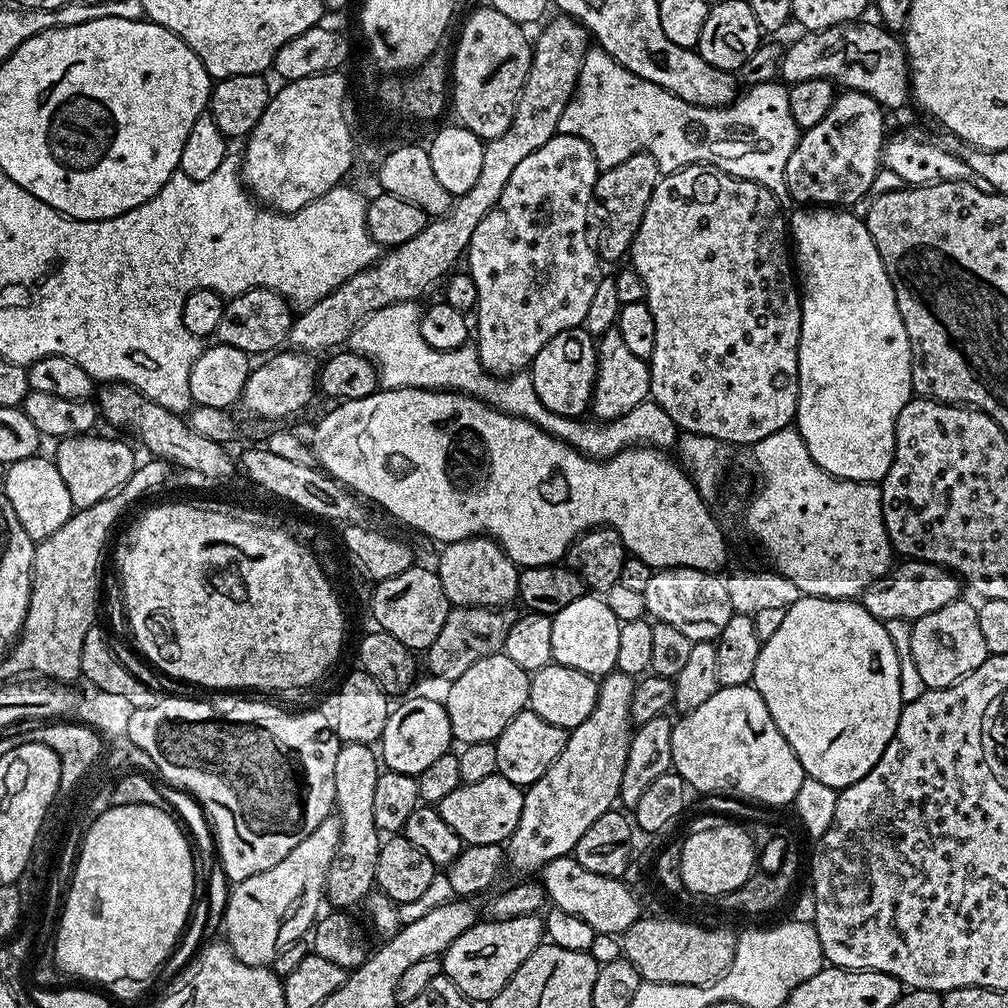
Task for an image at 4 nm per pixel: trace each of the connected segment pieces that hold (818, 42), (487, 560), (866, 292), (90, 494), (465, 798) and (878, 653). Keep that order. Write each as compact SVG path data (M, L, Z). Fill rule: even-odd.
M879 23L835 24L817 32L805 31L784 49L779 75L789 85L807 80L830 80L833 85L865 92L884 110L900 110L910 100L908 56L899 35Z
M471 536L468 540L454 540L443 545L440 561L434 564L434 571L440 577L442 590L446 590L449 605L457 608L503 608L517 599L520 568L506 555L500 545L487 536Z
M804 206L793 211L790 216L790 244L794 249L794 264L798 269L798 284L802 289L800 309L802 310L802 330L800 331L800 349L798 350L798 370L800 371L800 393L796 407L794 427L804 440L809 456L818 467L826 470L837 480L863 480L879 482L890 470L892 451L896 445L896 423L902 406L913 399L912 391L912 347L906 338L906 326L902 314L898 314L898 302L894 298L894 286L886 274L886 266L870 238L867 223L861 217L848 210L837 210L832 206Z
M96 435L67 436L55 445L54 463L58 474L62 474L62 482L66 482L66 490L70 490L70 502L76 510L94 506L94 502L102 502L113 492L118 492L138 465L138 458L126 441L107 440Z
M497 774L482 778L482 782L461 784L458 790L453 790L446 794L446 798L442 798L438 810L442 814L442 822L446 822L446 826L450 826L450 830L454 830L454 834L458 834L465 845L503 845L514 834L518 818L522 818L523 801L521 785Z
M801 595L800 600L796 600L792 605L787 605L784 608L784 617L782 618L782 626L778 626L777 632L775 632L768 640L763 641L760 646L760 653L757 658L757 665L754 666L754 674L751 683L758 690L758 694L762 694L762 702L766 702L766 710L770 710L770 718L774 718L774 726L778 726L778 730L782 734L782 738L786 738L788 745L794 750L794 754L798 758L798 762L803 766L805 773L811 779L818 782L826 782L826 786L830 786L834 789L845 788L850 786L854 782L858 782L874 765L878 762L878 758L882 758L882 754L886 750L886 746L890 742L890 738L894 738L894 730L898 726L898 718L900 717L900 709L902 707L902 701L900 699L900 671L898 670L898 654L894 650L894 642L890 642L890 634L886 634L883 623L879 620L875 620L872 615L864 609L864 605L857 602L855 599L849 598L847 600L827 600L821 596L806 596Z

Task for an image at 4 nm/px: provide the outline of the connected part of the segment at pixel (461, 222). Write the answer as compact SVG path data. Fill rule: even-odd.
M560 14L557 17L557 20L550 21L534 36L532 65L516 100L514 118L510 126L506 126L506 134L485 143L482 170L478 170L474 186L470 186L466 194L455 197L452 207L443 218L429 219L422 234L414 234L410 242L402 242L396 248L387 249L375 264L342 282L342 286L326 294L326 298L303 309L293 319L288 331L287 343L295 351L317 354L339 349L364 321L365 316L372 316L391 304L420 298L435 280L443 281L459 265L456 264L459 260L461 263L474 230L478 230L478 222L482 222L498 198L502 198L502 190L506 190L506 182L510 182L510 174L514 174L518 162L534 154L538 146L546 146L546 142L557 135L558 118L562 118L562 110L566 110L568 101L576 91L576 79L580 77L580 67L590 47L588 29L571 16Z

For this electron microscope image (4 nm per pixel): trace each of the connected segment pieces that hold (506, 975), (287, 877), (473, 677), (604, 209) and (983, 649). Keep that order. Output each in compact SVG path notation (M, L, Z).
M539 915L505 920L481 919L472 924L470 930L458 934L458 938L454 938L442 953L443 975L448 976L468 1000L490 1001L506 986L506 982L510 982L510 978L514 978L518 966L534 954L544 939L544 922Z
M329 818L314 830L278 866L270 866L270 870L262 870L262 874L254 874L245 880L235 881L231 885L228 901L224 903L224 936L228 949L246 966L262 968L271 965L272 959L276 957L276 951L285 944L292 944L296 940L304 940L309 935L310 929L316 924L321 915L320 900L325 899L326 885L328 882L328 871L332 865L332 859L340 848L340 822L339 819Z
M495 652L486 658L478 658L462 674L447 685L448 693L442 696L446 714L450 718L453 741L465 744L490 744L510 726L518 713L528 708L528 695L532 677L522 666L516 665L503 652Z
M635 152L626 162L603 169L594 182L590 206L586 216L588 241L601 261L620 260L629 255L632 239L642 222L642 214L650 202L650 194L661 178L656 159L649 152Z
M966 600L950 602L950 606L942 606L942 610L934 610L934 614L926 614L926 618L918 618L912 624L910 650L914 650L914 662L925 689L956 684L966 674L978 670L990 655L986 638L982 638L982 626L978 626L977 605L967 604Z

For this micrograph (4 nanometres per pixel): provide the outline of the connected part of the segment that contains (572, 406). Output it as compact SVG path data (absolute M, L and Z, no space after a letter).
M579 327L554 334L554 338L550 338L550 342L546 342L546 346L542 346L542 350L538 350L533 358L530 379L534 394L538 394L546 410L573 418L583 417L592 403L596 381L596 344L592 333Z

